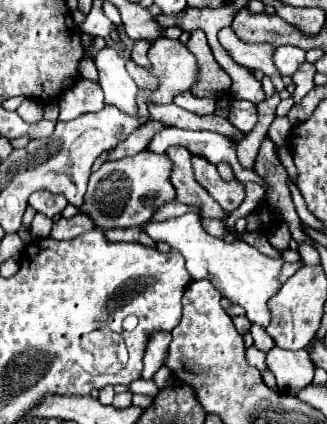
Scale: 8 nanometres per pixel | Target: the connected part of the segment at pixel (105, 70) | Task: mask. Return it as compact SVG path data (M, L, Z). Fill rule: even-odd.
M103 47L93 61L99 71L99 85L105 93L105 103L117 105L121 111L133 115L137 111L137 85L125 71L125 59L121 59L113 47Z

